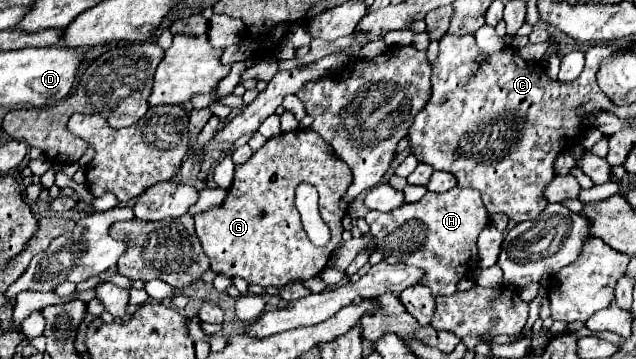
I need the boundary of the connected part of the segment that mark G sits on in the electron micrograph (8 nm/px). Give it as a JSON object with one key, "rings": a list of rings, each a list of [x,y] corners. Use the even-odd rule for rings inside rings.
{"rings":[[[294,130],[270,138],[246,164],[236,168],[224,204],[194,216],[196,234],[206,256],[210,256],[210,268],[232,278],[240,276],[248,284],[260,284],[262,288],[282,288],[292,280],[318,276],[326,268],[336,244],[342,240],[344,228],[340,222],[348,212],[348,204],[340,198],[346,194],[350,184],[350,168],[334,154],[320,134]],[[302,182],[318,186],[320,216],[332,232],[330,242],[322,248],[316,248],[308,240],[294,206],[294,188]]]}

